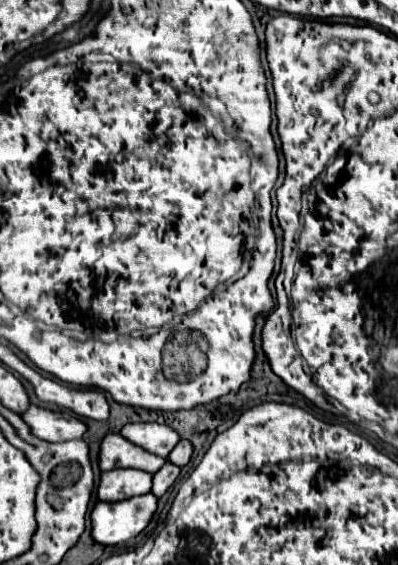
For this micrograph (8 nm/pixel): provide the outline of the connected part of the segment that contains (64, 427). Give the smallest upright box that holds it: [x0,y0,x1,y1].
[21,405,87,443]

